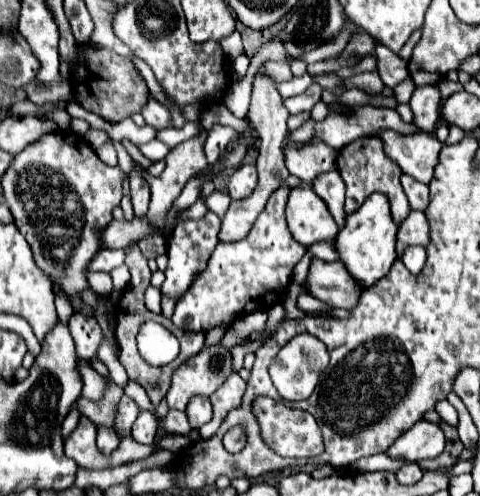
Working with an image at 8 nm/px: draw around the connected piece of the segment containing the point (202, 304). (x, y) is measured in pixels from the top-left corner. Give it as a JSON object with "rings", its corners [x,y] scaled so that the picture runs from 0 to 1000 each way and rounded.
{"rings":[[[581,379],[565,391],[556,415],[540,431],[523,468],[494,492],[452,492],[435,532],[419,556],[373,601],[356,649],[369,661],[431,669],[440,661],[481,657],[494,641],[540,625],[560,625],[594,597],[615,532],[635,516],[640,500],[619,492],[594,452],[594,395],[602,379]]]}

